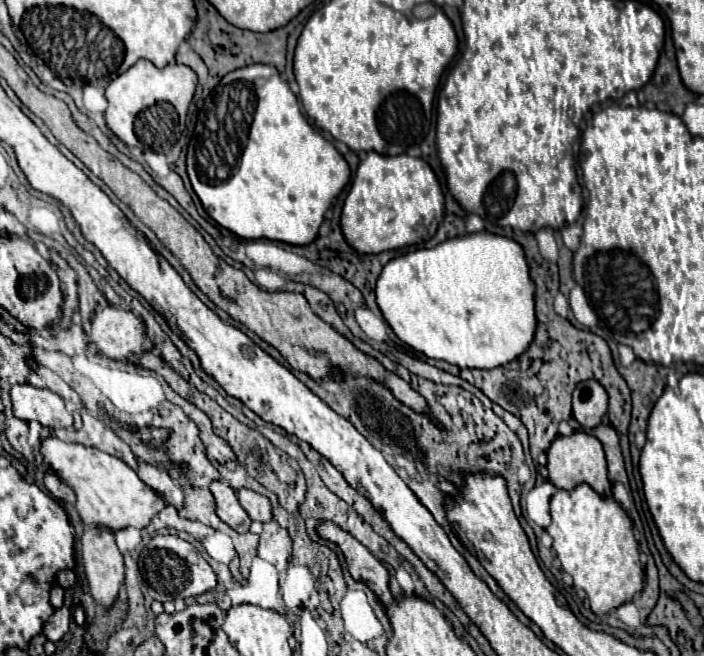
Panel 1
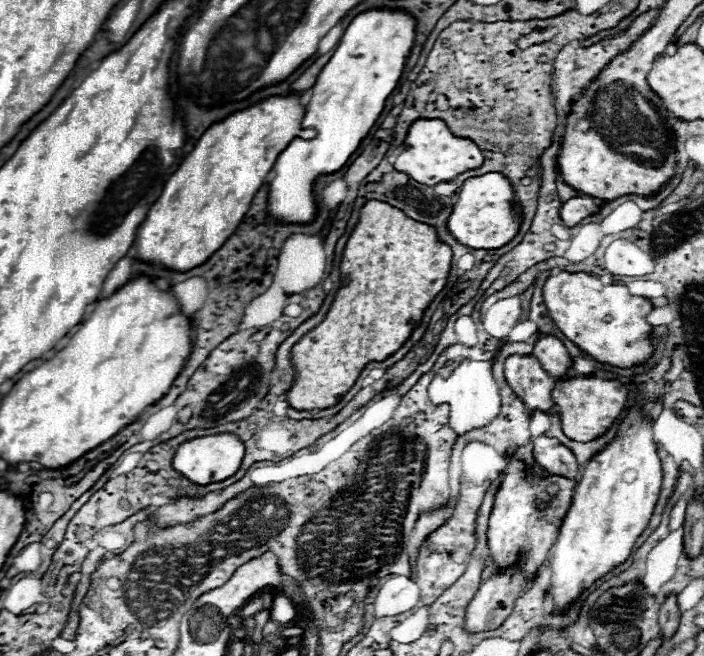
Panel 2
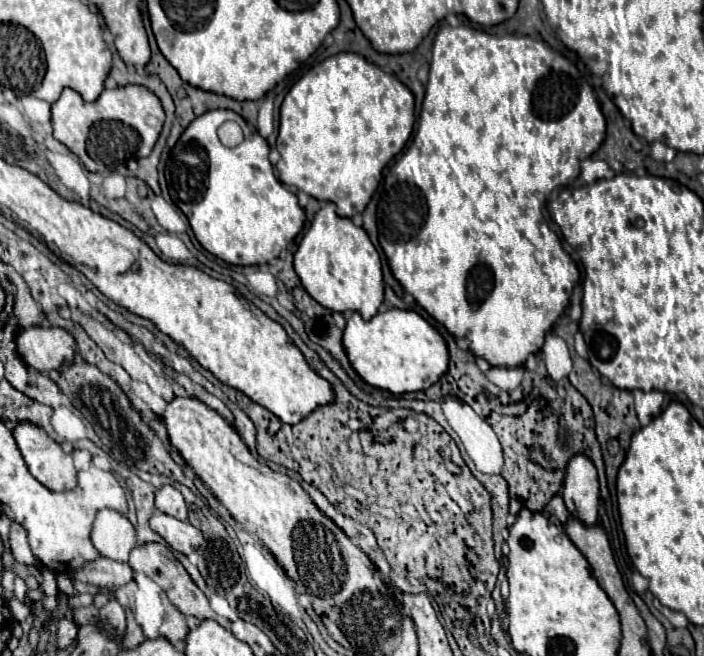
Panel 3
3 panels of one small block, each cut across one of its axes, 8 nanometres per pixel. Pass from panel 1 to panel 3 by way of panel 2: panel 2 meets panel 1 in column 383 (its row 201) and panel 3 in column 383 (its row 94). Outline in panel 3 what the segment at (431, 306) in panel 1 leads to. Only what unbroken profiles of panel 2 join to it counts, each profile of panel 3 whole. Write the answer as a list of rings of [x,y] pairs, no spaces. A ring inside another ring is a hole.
[[[386,308],[370,320],[362,320],[358,312],[350,314],[344,332],[344,346],[352,368],[370,386],[392,394],[428,390],[448,370],[448,346],[434,324],[414,310]]]

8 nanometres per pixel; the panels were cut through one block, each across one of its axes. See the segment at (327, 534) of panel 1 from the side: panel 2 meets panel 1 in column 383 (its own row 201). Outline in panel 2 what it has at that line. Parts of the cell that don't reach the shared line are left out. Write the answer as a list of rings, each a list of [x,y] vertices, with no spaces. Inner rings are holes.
[[[576,196],[570,198],[566,202],[562,202],[560,206],[560,218],[566,226],[576,226],[580,220],[584,220],[586,216],[598,212],[598,204],[594,202],[592,196]]]

